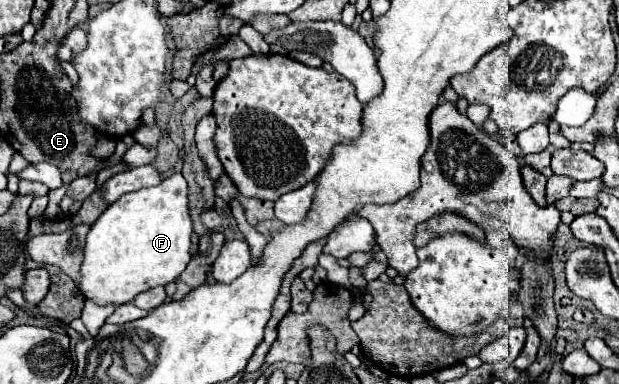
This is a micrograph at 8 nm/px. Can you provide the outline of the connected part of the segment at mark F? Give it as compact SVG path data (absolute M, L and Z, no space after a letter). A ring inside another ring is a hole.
M173 174L159 186L121 196L97 218L87 234L75 294L99 306L119 306L149 288L175 282L191 260L191 234L187 182L181 174Z

